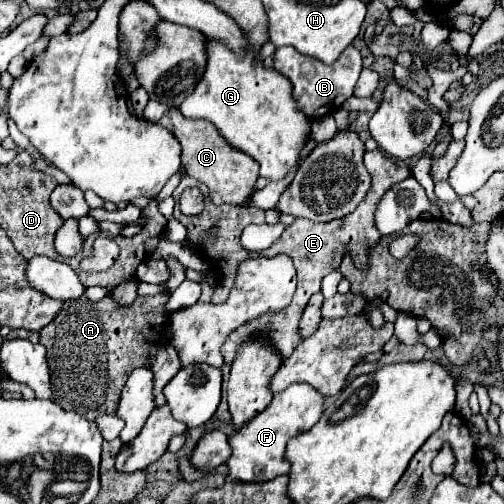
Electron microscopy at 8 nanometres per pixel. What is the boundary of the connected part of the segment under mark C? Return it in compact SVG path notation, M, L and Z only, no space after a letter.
M169 109L161 119L159 125L169 129L183 147L183 167L185 175L201 181L209 189L209 197L215 205L231 203L231 205L245 205L247 199L253 195L253 185L259 177L259 165L243 151L231 147L209 121L193 121L183 117L179 109Z

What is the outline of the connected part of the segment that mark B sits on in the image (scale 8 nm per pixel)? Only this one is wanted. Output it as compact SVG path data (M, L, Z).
M351 45L341 53L341 57L333 65L325 65L315 57L297 53L295 47L279 47L273 55L273 69L281 75L287 75L287 79L293 83L293 97L297 105L305 115L315 119L325 115L327 111L331 113L339 109L353 95L355 83L361 73L361 53Z

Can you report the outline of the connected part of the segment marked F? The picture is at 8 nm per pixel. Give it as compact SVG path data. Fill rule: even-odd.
M295 383L285 391L277 393L269 407L251 419L245 427L235 431L229 437L233 455L227 461L231 481L269 481L279 475L285 475L291 469L291 463L285 457L287 441L299 433L309 431L323 413L325 397L307 383Z

